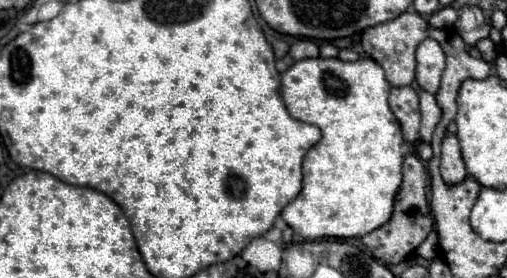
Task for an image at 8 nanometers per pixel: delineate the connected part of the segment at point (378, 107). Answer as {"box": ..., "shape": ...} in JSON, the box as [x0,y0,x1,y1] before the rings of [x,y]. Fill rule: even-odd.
{"box":[280,58,404,240],"shape":[[[340,58],[298,60],[282,74],[280,93],[292,118],[314,124],[322,130],[322,140],[304,156],[302,192],[282,210],[286,224],[306,240],[360,238],[386,224],[392,216],[402,184],[404,136],[388,106],[390,84],[382,66],[370,58],[356,62],[344,62]]]}

